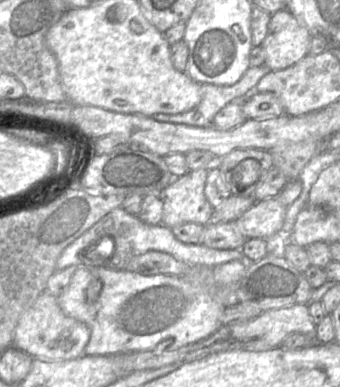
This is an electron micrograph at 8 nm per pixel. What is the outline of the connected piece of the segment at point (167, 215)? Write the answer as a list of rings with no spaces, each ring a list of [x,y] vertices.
[[[207,169],[189,170],[161,191],[162,224],[171,229],[185,223],[206,226],[213,220],[215,209],[204,192],[207,174]]]

